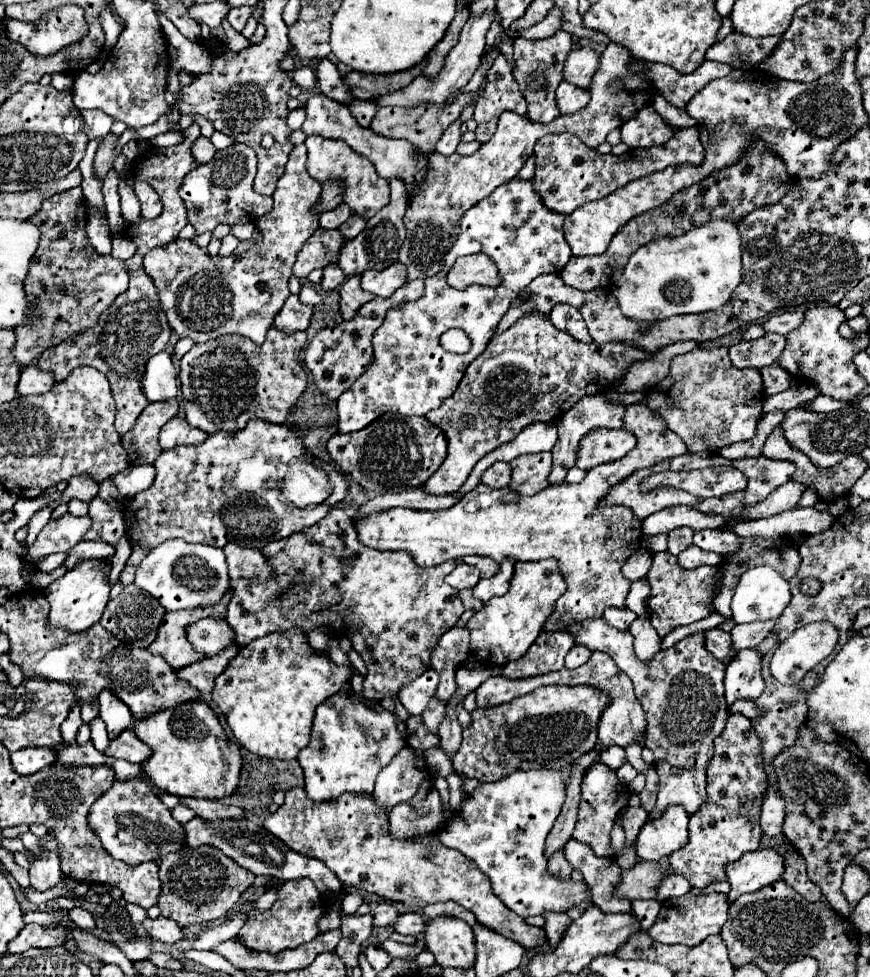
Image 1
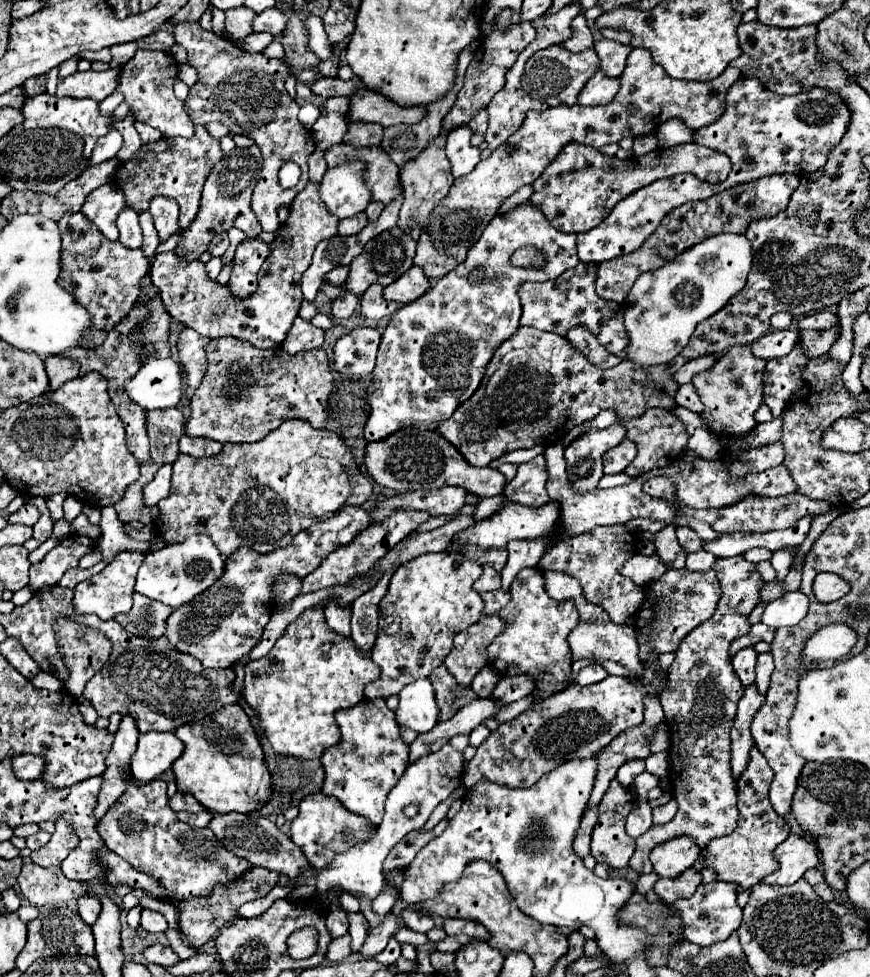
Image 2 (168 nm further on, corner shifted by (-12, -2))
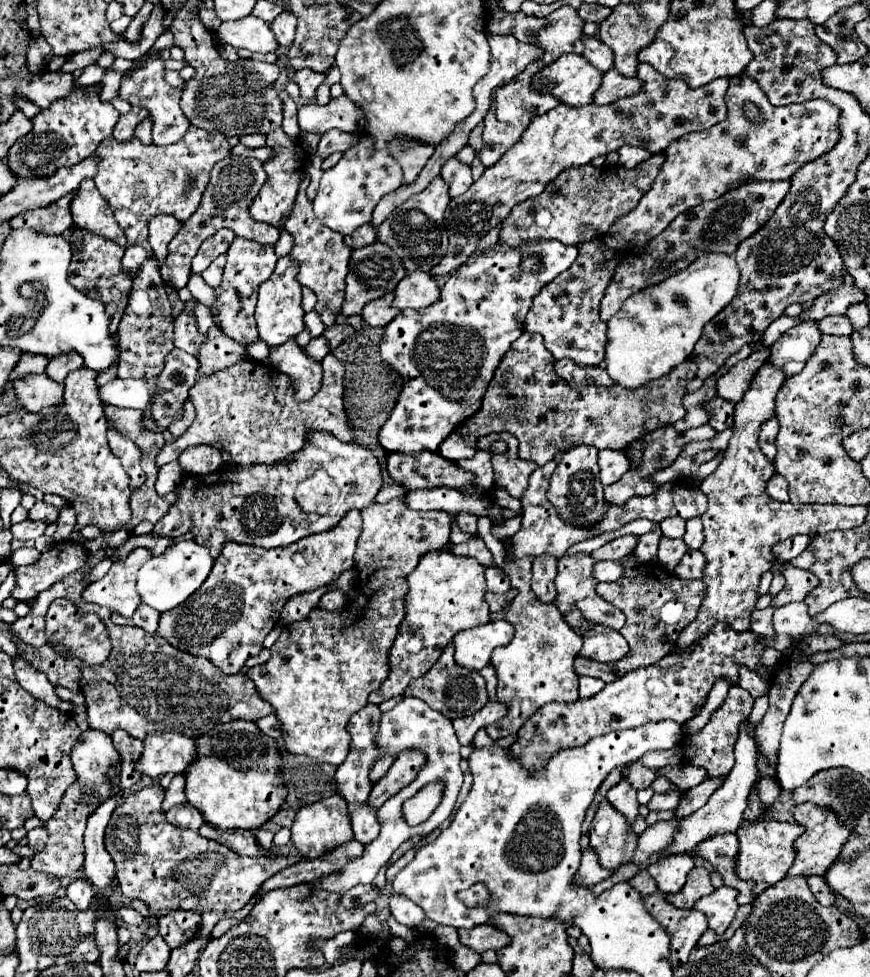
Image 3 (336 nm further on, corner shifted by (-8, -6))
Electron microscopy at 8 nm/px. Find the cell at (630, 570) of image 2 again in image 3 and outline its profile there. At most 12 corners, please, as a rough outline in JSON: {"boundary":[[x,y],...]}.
{"boundary":[[619,560],[595,564],[599,582],[615,582],[623,576]]}

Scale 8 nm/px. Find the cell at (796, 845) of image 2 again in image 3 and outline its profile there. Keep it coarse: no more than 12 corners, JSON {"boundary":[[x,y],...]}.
{"boundary":[[809,802],[791,810],[805,832],[787,876],[823,876],[853,822]]}

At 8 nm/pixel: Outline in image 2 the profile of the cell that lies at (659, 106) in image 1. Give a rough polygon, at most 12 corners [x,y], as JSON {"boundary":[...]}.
{"boundary":[[681,120],[657,128],[661,148],[691,142],[693,130]]}

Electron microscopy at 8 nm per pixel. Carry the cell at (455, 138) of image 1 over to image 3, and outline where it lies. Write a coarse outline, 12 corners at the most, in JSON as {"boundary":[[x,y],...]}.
{"boundary":[[455,156],[441,176],[449,196],[461,196],[473,184],[469,166]]}

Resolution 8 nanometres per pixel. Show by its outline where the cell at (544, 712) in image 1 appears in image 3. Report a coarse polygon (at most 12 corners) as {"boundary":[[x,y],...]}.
{"boundary":[[719,622],[695,650],[633,670],[573,704],[545,704],[509,758],[559,750],[645,722],[683,724],[717,678],[757,668],[755,632]]}

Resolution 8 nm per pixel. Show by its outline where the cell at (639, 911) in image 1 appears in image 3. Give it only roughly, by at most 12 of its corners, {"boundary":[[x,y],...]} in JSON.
{"boundary":[[645,870],[629,880],[633,888],[643,896],[657,892]]}

